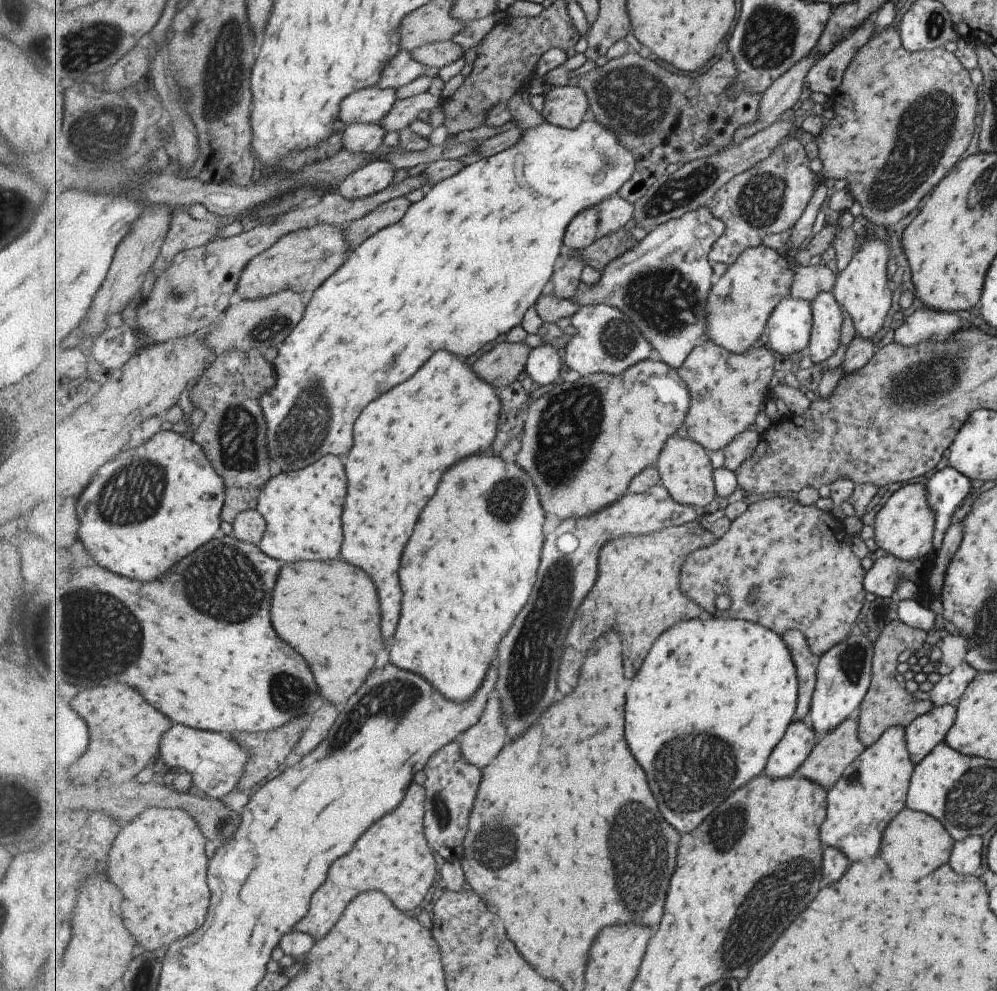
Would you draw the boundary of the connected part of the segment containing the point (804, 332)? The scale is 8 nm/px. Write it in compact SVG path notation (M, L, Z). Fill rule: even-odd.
M787 297L777 305L768 322L768 344L773 352L793 356L809 348L813 330L813 304Z

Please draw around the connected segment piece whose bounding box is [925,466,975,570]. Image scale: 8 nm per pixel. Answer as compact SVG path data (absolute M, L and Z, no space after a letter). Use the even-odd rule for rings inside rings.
M947 466L941 470L937 470L927 482L925 482L925 500L929 504L929 510L933 510L933 538L932 548L934 552L930 552L929 561L927 563L927 569L933 568L933 560L936 556L939 546L941 546L942 538L946 528L949 526L949 520L951 520L952 514L961 505L961 500L967 496L967 492L971 491L975 484L967 478L967 476L957 472L954 468Z

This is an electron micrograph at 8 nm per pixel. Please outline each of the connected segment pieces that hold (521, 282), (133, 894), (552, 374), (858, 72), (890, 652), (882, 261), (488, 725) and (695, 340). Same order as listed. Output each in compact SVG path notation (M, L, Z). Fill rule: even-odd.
M591 114L577 128L558 127L546 121L539 126L525 128L523 132L525 134L517 146L495 156L479 159L476 163L467 165L455 176L433 185L423 199L409 207L399 224L384 228L375 236L368 238L367 242L363 242L355 252L350 253L341 269L329 277L319 289L314 290L303 320L287 336L287 340L283 342L273 361L276 367L277 386L271 388L261 398L261 408L265 410L265 418L268 422L268 442L274 468L273 474L301 470L319 461L329 452L337 456L347 454L353 448L353 426L359 414L363 412L363 408L375 398L379 398L381 394L413 378L437 350L445 348L461 356L473 356L479 350L483 350L483 346L501 341L513 328L521 326L527 310L531 306L535 307L541 295L548 290L551 285L549 280L563 260L565 252L563 238L569 222L585 210L598 208L602 202L608 200L608 196L619 194L625 184L632 180L633 174L638 172L640 160L637 159L637 154L633 154L633 150L629 150L629 146L621 142L621 136L616 130L609 130L609 126L605 126L603 122L597 122L597 118Z
M149 808L131 824L121 828L121 838L117 838L113 854L109 854L109 878L123 890L125 924L141 946L159 950L161 946L169 946L177 938L203 926L211 904L211 888L207 884L207 840L200 823L188 810Z
M552 344L533 348L526 366L529 381L549 385L561 376L563 360Z
M890 25L886 26L878 34L871 36L853 54L853 58L847 62L843 70L843 78L841 78L839 86L829 96L833 118L819 127L817 135L813 139L818 150L817 158L821 162L822 176L833 178L833 180L845 180L845 189L851 194L853 202L858 202L861 208L860 214L875 226L888 227L897 224L907 217L919 201L955 166L955 163L960 160L960 156L966 152L975 126L973 120L980 110L979 92L976 90L975 84L976 78L965 70L952 52L948 52L944 47L909 52L901 46L898 30Z
M899 619L889 621L883 626L880 634L874 641L872 684L869 685L868 693L865 694L861 705L861 712L855 716L858 720L858 734L864 748L872 745L881 736L881 733L889 726L901 726L905 728L917 716L929 712L933 707L929 700L913 698L904 688L894 687L894 665L903 657L906 657L910 649L916 649L925 636L925 631L919 628L909 627Z
M865 238L862 245L855 250L845 269L836 275L830 293L845 308L849 318L853 320L854 334L863 340L871 340L875 332L883 324L889 306L891 306L891 283L886 278L888 260L887 241L878 238Z
M499 698L489 700L489 710L481 716L472 729L467 730L461 736L464 757L483 771L485 766L501 752L505 746L505 710L501 710ZM503 714L503 716L501 716Z
M709 206L664 222L635 248L608 264L595 284L581 282L577 296L571 300L579 306L607 304L619 308L653 343L655 356L679 370L709 332L707 298L716 281L709 253L725 234L725 227Z

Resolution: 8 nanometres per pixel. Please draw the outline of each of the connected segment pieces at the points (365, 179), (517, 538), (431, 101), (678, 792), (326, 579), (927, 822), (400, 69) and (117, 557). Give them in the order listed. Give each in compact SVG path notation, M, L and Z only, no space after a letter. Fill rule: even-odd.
M387 160L370 162L350 173L335 192L351 202L379 194L393 182L397 174L396 166Z
M485 454L467 458L467 460L459 462L453 470L449 470L441 484L441 490L437 490L437 498L433 498L433 502L429 502L429 506L425 508L425 514L421 516L421 522L417 522L417 534L413 534L413 538L409 540L409 546L405 548L405 558L401 562L401 586L405 590L405 606L401 612L401 626L397 630L397 638L393 638L393 642L389 642L391 644L391 662L395 666L401 666L415 674L421 674L425 680L433 682L433 686L437 686L445 694L445 698L449 698L453 702L471 700L483 686L489 668L497 660L501 640L509 634L511 626L515 624L515 618L519 616L519 612L525 608L525 604L529 602L529 598L533 594L533 588L537 582L537 572L540 572L541 550L545 544L545 530L543 530L545 512L543 512L541 500L537 498L537 490L535 490L533 480L529 478L529 474L525 470L521 470L515 462L505 464L503 462L505 458L483 458L483 456Z
M423 91L418 95L397 101L393 110L389 110L389 114L379 124L384 126L387 132L399 132L407 128L411 122L415 122L423 110L438 110L440 104L441 97Z
M697 618L677 623L657 640L629 692L627 742L649 774L661 812L681 834L695 830L735 790L764 774L773 751L795 721L799 694L796 660L783 638L761 624Z
M345 560L285 564L273 600L273 624L285 642L301 650L313 668L325 701L342 707L369 678L377 662L375 652L385 648L379 616L379 594L365 570ZM353 630L359 634L357 642L353 640ZM335 648L339 650L339 660L335 658Z
M903 807L887 822L883 830L881 858L885 860L889 870L897 874L897 878L905 878L905 870L907 870L907 878L913 882L925 878L925 874L931 874L935 868L943 866L949 858L951 846L953 842L944 826L941 826L941 822L937 822L936 818L925 812Z
M402 50L381 74L381 80L377 84L377 88L397 90L397 88L413 82L415 78L423 76L427 70L429 70L429 66L419 64L411 56L411 52Z
M159 430L143 446L131 450L126 447L123 454L115 458L115 462L107 462L99 468L96 477L81 494L77 502L81 522L79 562L83 562L83 556L87 552L85 548L89 548L89 554L97 560L97 564L141 582L153 582L177 562L181 562L187 554L193 554L197 548L220 535L227 489L225 478L213 466L200 443L183 433ZM145 466L153 472L153 478L149 478L149 482L141 478Z

